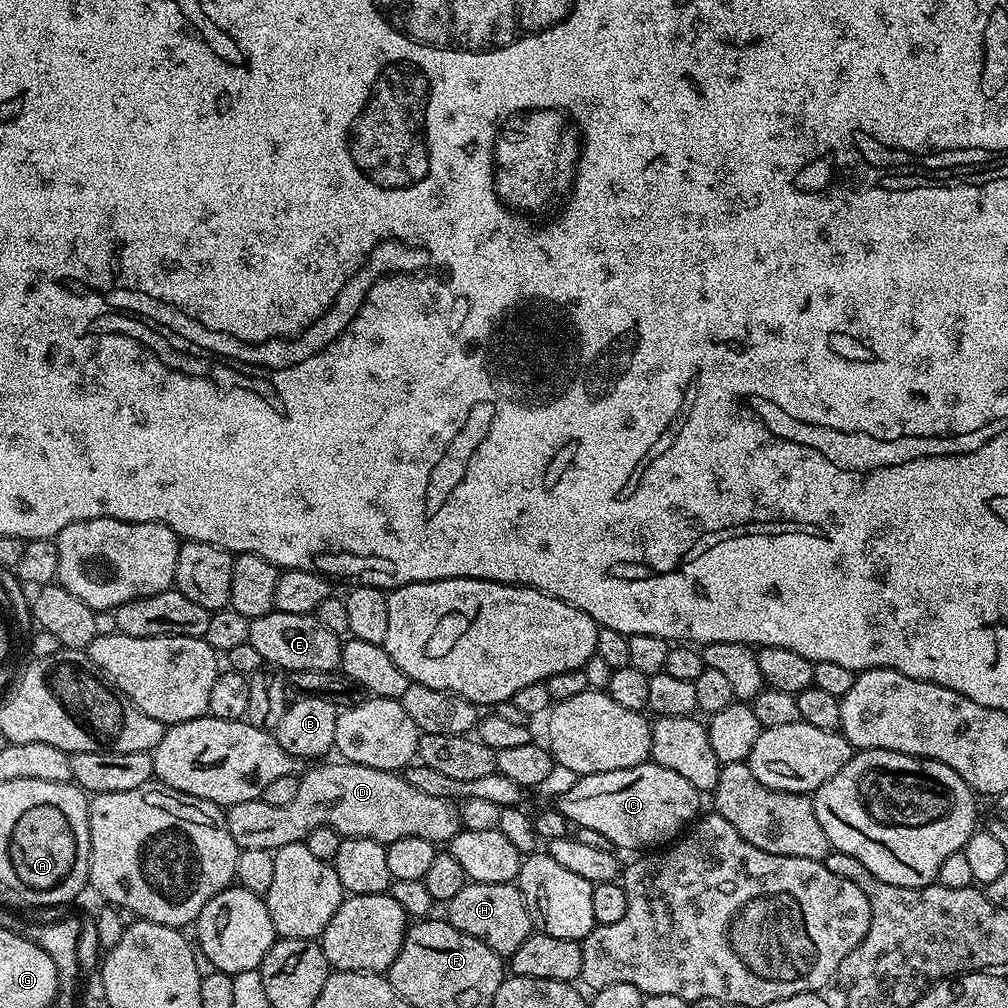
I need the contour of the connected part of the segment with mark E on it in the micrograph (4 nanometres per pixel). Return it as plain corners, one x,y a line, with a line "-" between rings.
273,610
267,612
265,616
248,621
248,625
250,634
247,643
254,646
254,650
258,650
258,654
262,654
265,665
271,666
273,669
285,668
285,673
291,674
294,672
334,672
340,667
341,637
330,634
330,630
326,630
326,626
322,626
322,622
318,622
315,615
286,614

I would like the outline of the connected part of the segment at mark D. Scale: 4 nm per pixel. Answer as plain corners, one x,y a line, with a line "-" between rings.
320,762
309,767
312,769
300,776
298,795
287,806
270,806
262,799
231,805
226,812
230,838
234,838
241,850
275,850
282,846
301,843
315,828
332,828
339,832
341,837
361,836
377,840
385,846
398,842
398,838
426,838
440,846
443,845
443,840
444,843
451,842
462,831
460,809
455,803
451,804
451,799
443,800
432,792
423,792
422,789
415,788
410,781
403,780
403,775
374,770
361,764
324,763
328,762

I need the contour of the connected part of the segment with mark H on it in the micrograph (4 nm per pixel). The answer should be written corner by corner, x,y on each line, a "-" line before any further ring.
469,882
454,898
446,902
446,919
462,934
470,934
478,938
478,942
486,942
490,950
494,950
502,958
511,957
522,942
531,936
534,925
526,902
522,898
519,887
515,883
511,884
474,884

